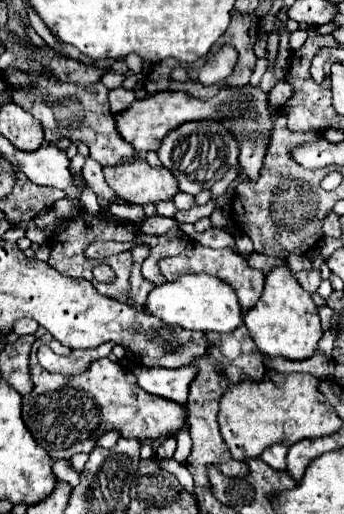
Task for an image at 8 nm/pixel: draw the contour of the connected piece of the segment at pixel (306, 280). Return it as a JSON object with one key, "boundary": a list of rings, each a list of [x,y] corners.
{"boundary":[[[314,268],[314,270],[302,270],[302,272],[296,272],[294,276],[296,276],[298,284],[300,284],[306,292],[310,292],[310,294],[314,294],[316,288],[320,286],[320,282],[322,282],[320,270],[316,270],[316,268]]]}

